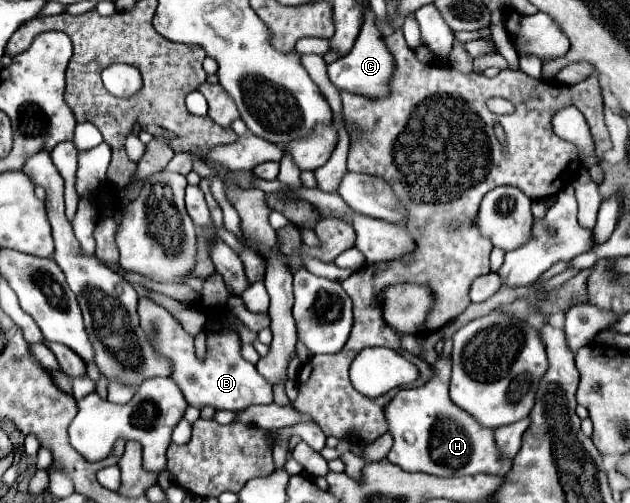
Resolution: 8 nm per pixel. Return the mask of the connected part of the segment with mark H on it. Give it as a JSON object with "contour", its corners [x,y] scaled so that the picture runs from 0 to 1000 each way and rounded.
{"contour":[[[697,710],[687,734],[690,746],[681,761],[649,777],[630,777],[630,785],[611,809],[617,861],[624,869],[624,889],[614,913],[643,936],[668,936],[694,948],[757,940],[802,948],[802,940],[811,932],[811,917],[798,913],[789,897],[783,857],[763,849],[748,825],[719,805],[713,793],[716,718]]]}

